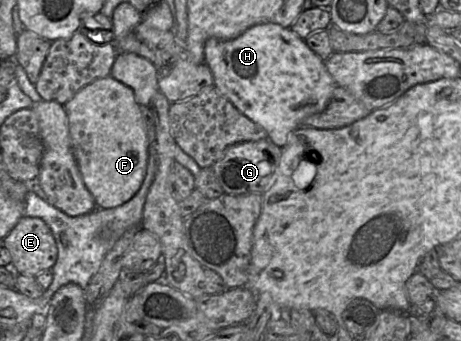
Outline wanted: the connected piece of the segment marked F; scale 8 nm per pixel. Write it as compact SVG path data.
M109 75L81 88L63 106L68 116L71 149L84 185L93 196L96 207L115 208L130 200L143 183L149 157L143 114L133 90Z

